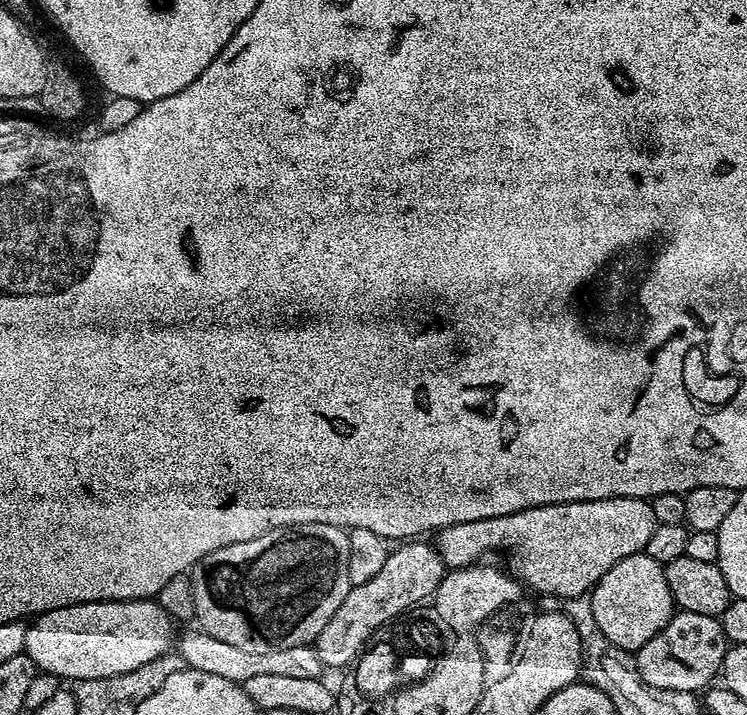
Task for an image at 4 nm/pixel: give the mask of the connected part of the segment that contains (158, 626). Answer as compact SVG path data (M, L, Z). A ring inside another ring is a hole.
M155 599L71 604L41 612L28 624L23 655L34 661L39 671L49 672L64 682L110 678L138 670L138 666L165 655L174 644L172 627L172 617Z

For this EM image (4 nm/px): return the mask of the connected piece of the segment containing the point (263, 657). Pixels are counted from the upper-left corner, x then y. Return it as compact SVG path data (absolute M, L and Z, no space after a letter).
M203 630L188 632L178 640L178 655L187 667L202 670L202 674L214 674L217 678L226 678L230 682L243 686L246 678L255 678L261 674L279 674L290 678L321 679L326 669L322 658L318 658L312 644L290 646L286 650L269 650L261 654L259 650L246 650L242 646L233 646L230 642L221 642Z

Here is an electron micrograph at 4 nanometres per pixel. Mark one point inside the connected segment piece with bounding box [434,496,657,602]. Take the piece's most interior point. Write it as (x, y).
(562, 550)

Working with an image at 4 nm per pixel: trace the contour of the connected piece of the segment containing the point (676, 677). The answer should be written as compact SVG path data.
M677 611L670 618L670 622L666 622L666 626L662 626L662 630L658 630L658 634L650 638L650 642L646 642L646 646L634 653L634 659L642 682L657 693L700 694L715 681L712 680L715 676L717 679L721 675L729 647L728 639L717 617Z

